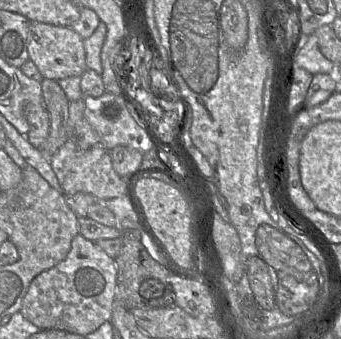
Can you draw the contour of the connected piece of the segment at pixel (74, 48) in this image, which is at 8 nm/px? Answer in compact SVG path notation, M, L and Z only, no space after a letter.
M31 22L28 57L35 64L44 79L58 81L69 77L81 77L87 70L84 39L71 27Z

